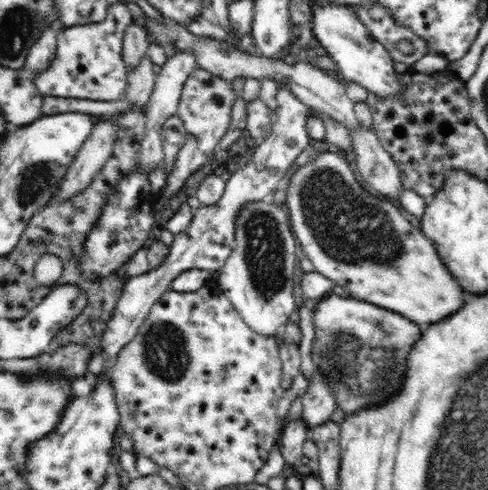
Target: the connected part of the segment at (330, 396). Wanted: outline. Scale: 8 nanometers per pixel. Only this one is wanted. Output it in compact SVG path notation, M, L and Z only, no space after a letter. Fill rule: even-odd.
M317 371L312 376L312 381L304 393L302 403L301 418L307 423L310 430L330 419L337 403L328 378L324 374Z

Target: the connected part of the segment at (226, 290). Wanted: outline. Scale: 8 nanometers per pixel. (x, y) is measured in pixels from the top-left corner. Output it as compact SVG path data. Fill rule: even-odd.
M264 201L244 205L235 220L235 247L218 269L220 291L228 297L252 331L269 337L296 317L294 265L297 264L297 238L289 225L284 207Z

